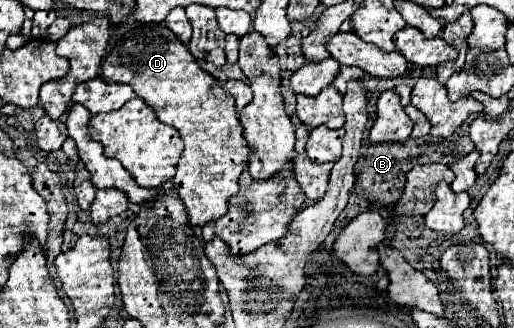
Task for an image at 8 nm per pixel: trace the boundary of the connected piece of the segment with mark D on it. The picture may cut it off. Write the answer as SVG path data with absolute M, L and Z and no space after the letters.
M125 23L111 45L109 55L101 65L101 79L105 83L131 85L139 99L143 99L165 125L179 131L185 141L183 155L173 179L181 201L185 203L189 223L205 225L227 213L227 201L239 191L239 175L247 167L249 147L243 137L243 127L237 119L233 97L221 83L205 73L189 49L161 25Z

